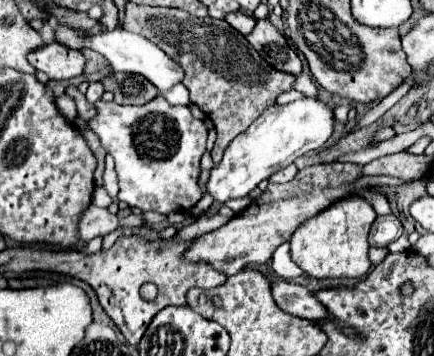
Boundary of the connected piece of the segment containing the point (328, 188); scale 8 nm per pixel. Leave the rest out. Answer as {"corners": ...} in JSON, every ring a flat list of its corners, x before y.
{"corners":[[334,162,334,164,316,164,300,170,294,180,286,184,268,184,258,200,254,200,246,210,236,214,218,230,206,232,192,240,190,248,184,252,184,260,190,262,206,262,218,272,232,276,248,264,266,264,274,250,286,242,292,232,308,218,328,208,332,202,364,190,352,190,350,184,360,178,360,166,350,162]]}

